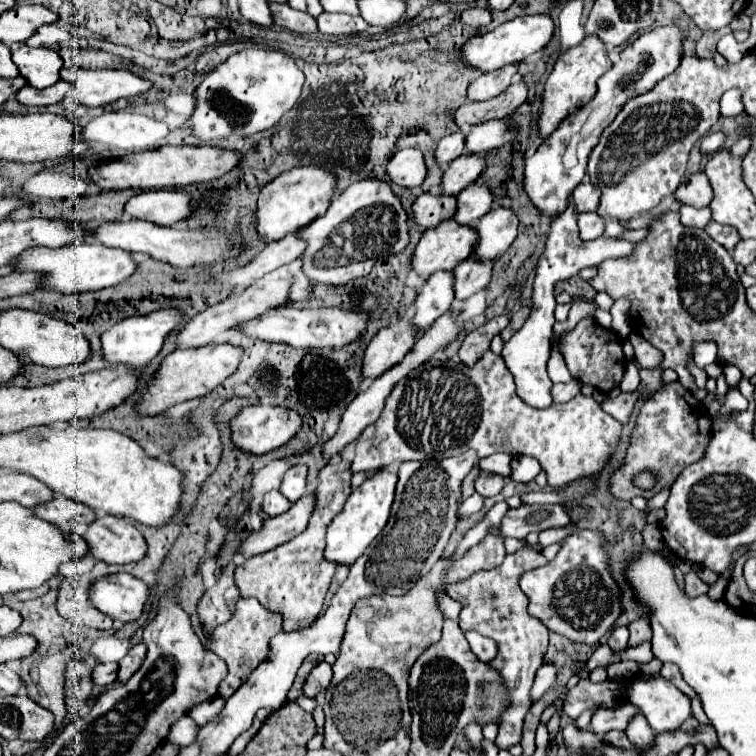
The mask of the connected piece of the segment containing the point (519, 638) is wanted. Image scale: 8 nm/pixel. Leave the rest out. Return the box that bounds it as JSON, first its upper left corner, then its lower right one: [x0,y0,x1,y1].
[447,547,549,749]

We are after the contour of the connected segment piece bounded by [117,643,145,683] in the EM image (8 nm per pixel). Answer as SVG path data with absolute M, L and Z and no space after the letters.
M139 643L135 647L129 649L129 653L119 661L119 681L127 683L129 677L135 673L135 669L139 669L139 663L143 663L145 657L145 643Z

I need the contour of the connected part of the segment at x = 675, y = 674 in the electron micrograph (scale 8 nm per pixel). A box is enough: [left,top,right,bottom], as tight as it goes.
[659,663,695,697]

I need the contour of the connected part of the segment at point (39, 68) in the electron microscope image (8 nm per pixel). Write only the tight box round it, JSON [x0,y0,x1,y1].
[13,45,63,89]

